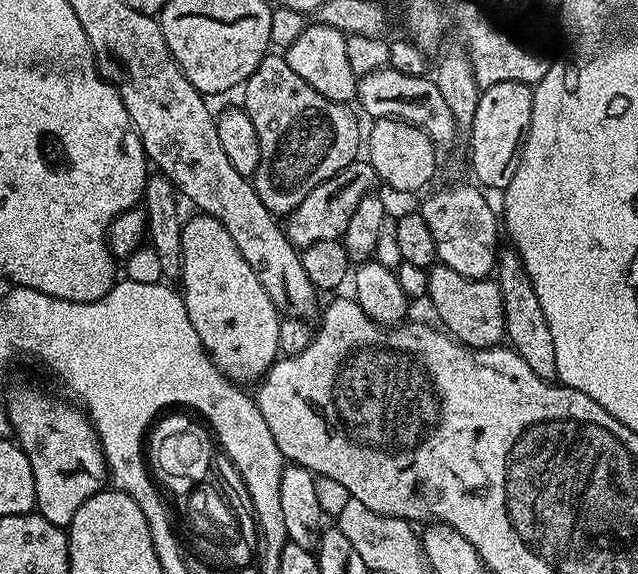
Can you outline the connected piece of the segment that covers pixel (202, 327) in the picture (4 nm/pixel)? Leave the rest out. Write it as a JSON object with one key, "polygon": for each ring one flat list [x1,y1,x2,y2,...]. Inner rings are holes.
{"polygon":[[194,212,190,219,187,217,183,221,181,282,180,293,186,301,188,320,192,320,192,328,196,328,196,336,200,336,214,365,235,384,257,383,274,365,280,354,280,312,274,307,272,300,268,300,264,284,260,284,258,274,248,264,248,260,240,256,236,240,228,236,228,228,224,228,220,220,201,212]]}

